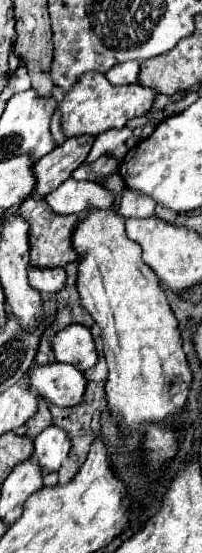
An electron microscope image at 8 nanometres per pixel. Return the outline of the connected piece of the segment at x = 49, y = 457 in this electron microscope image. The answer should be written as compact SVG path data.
M50 426L34 438L34 456L38 458L42 470L46 472L56 472L68 458L68 452L70 452L70 438L58 426Z

